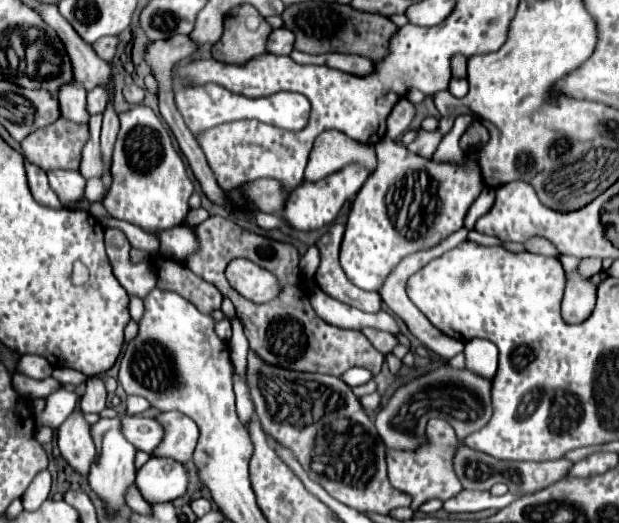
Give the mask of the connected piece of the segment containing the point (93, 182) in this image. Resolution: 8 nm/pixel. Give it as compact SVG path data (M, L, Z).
M99 178L87 180L85 198L89 198L89 202L95 202L97 198L101 198L101 194L105 194L105 186L101 186L101 180L99 180Z

